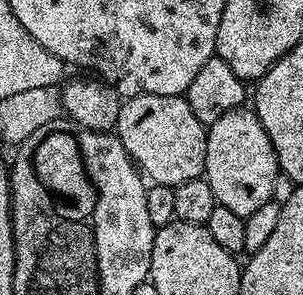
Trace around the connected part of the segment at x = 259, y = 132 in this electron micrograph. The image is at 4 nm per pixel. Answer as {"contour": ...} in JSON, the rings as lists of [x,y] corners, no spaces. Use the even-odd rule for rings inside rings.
{"contour":[[[247,106],[235,107],[230,113],[222,113],[218,121],[210,124],[207,132],[202,178],[208,182],[210,189],[214,189],[217,204],[246,217],[254,213],[254,209],[262,209],[262,205],[272,202],[272,186],[278,174],[276,154],[255,110]]]}

